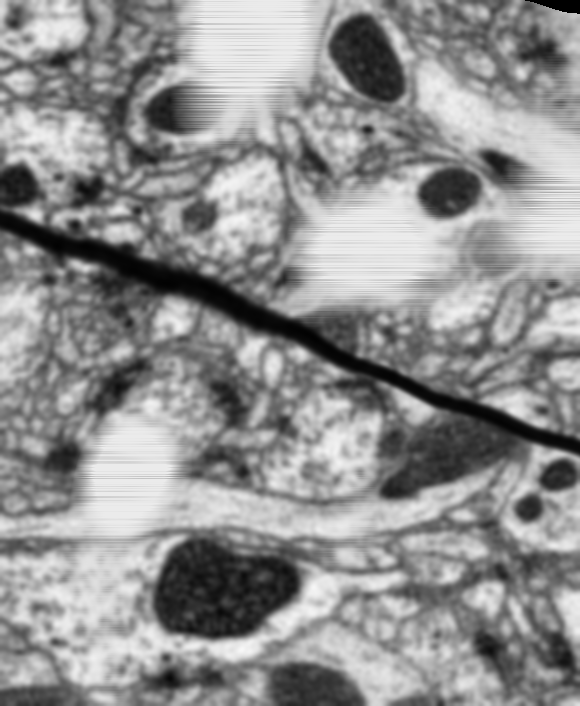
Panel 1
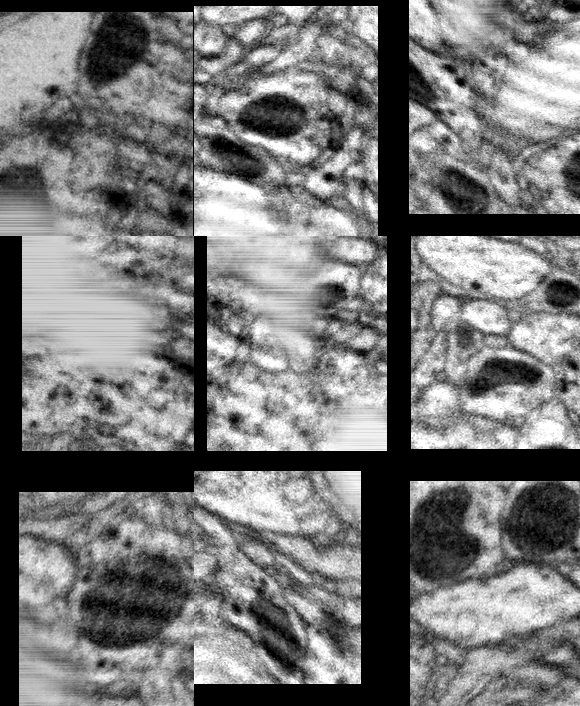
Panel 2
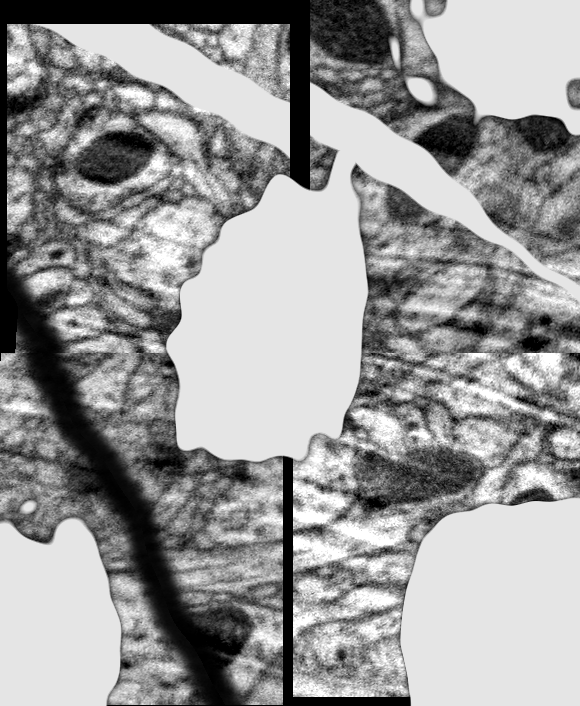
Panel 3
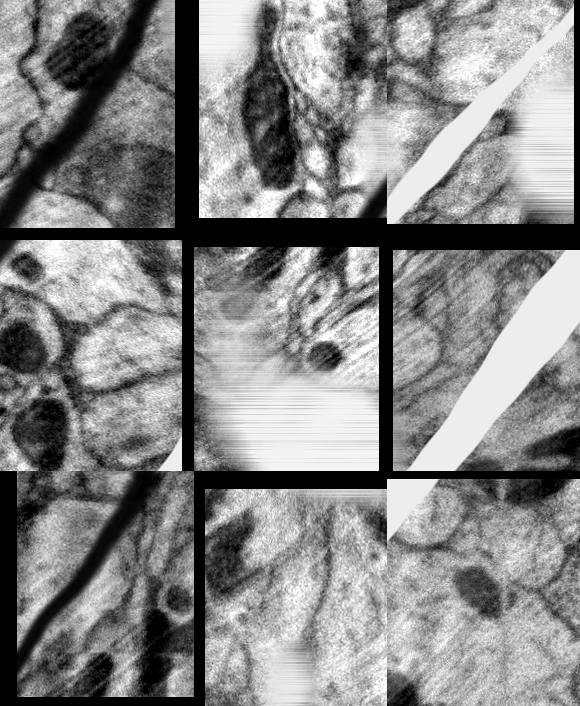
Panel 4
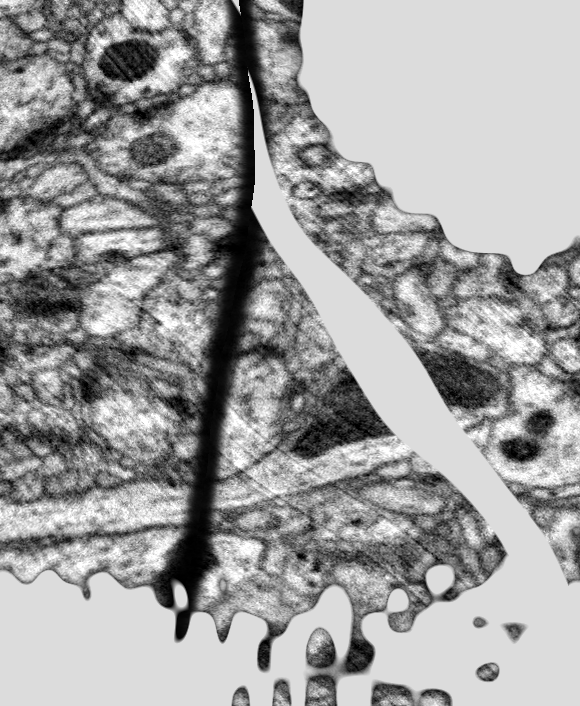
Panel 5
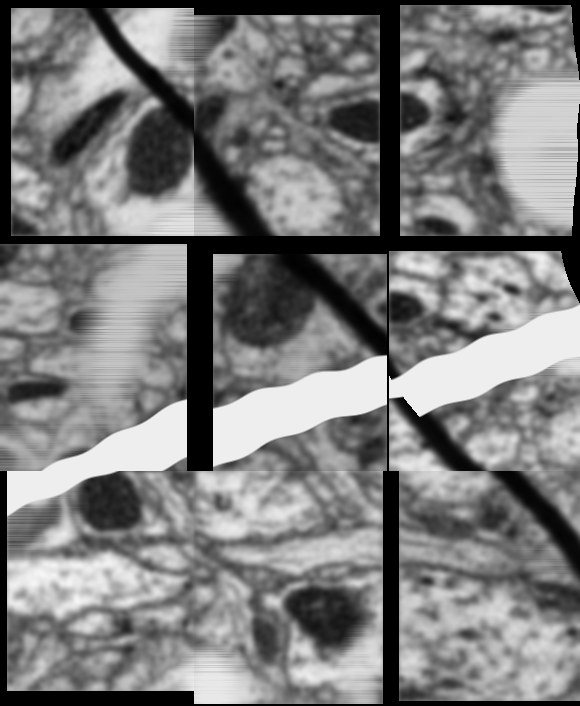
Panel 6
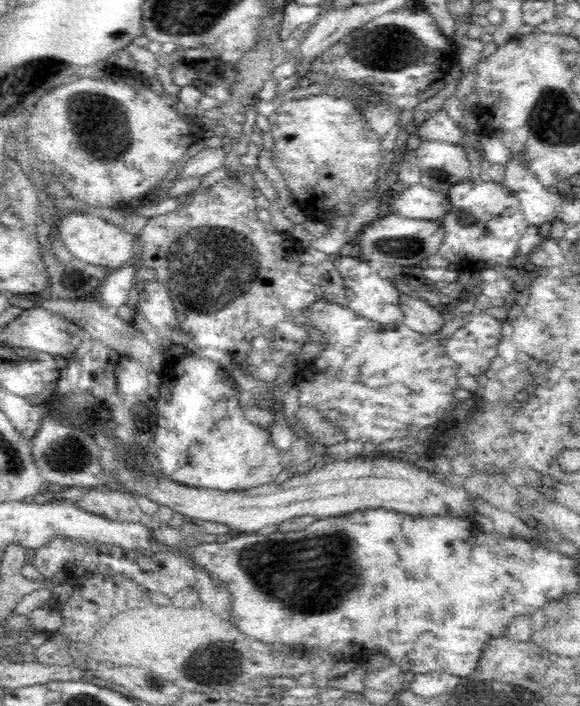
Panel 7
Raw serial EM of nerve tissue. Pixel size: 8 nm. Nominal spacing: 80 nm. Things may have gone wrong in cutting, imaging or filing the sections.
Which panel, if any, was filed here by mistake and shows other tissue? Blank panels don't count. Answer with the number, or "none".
4

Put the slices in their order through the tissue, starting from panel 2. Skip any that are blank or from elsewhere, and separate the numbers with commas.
2, 6, 7, 3, 1, 5

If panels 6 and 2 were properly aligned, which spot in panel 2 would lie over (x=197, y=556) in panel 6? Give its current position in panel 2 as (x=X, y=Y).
(x=210, y=524)

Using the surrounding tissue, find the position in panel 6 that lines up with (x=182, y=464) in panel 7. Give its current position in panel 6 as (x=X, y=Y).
(x=221, y=514)

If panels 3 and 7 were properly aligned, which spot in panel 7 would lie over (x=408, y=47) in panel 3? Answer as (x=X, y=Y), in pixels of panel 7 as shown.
(x=130, y=19)

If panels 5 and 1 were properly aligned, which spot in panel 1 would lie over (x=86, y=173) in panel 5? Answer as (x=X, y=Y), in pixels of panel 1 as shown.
(x=143, y=234)

